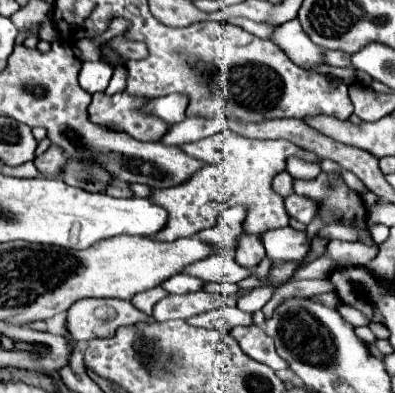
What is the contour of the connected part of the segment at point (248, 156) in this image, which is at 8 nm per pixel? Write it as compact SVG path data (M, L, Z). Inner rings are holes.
M224 129L212 137L180 145L184 153L204 161L204 167L198 169L186 183L168 189L150 187L150 201L162 205L168 211L168 223L152 239L158 241L176 241L180 237L194 237L198 231L214 227L220 215L234 205L246 207L246 219L242 223L244 231L258 235L274 227L286 227L290 217L284 209L284 199L276 195L270 187L276 173L284 171L286 159L292 155L304 155L316 159L316 155L306 155L300 147L290 141L258 141Z

